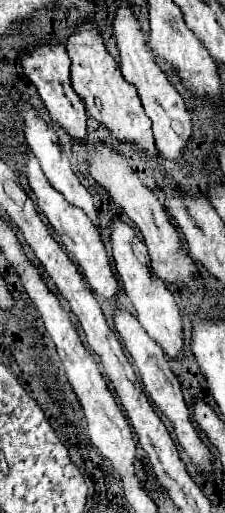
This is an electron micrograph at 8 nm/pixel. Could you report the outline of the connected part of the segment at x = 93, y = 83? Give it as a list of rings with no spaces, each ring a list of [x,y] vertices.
[[[93,20],[77,24],[67,36],[65,48],[71,58],[71,86],[83,98],[87,114],[93,116],[97,122],[105,124],[111,130],[111,134],[115,134],[119,140],[129,140],[143,148],[149,158],[155,158],[157,148],[153,142],[151,120],[147,118],[139,102],[135,86],[131,86],[123,78],[117,60],[107,52],[99,26]]]

